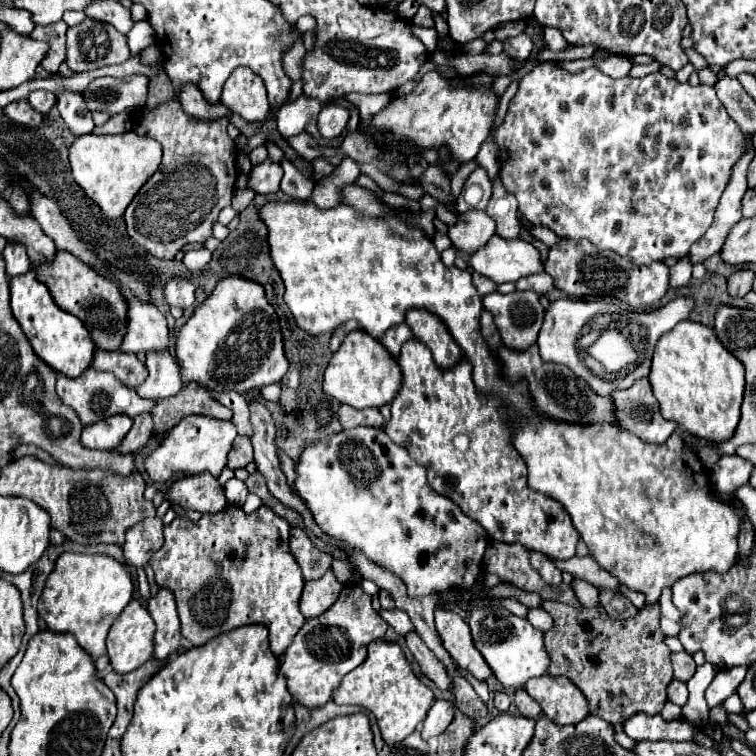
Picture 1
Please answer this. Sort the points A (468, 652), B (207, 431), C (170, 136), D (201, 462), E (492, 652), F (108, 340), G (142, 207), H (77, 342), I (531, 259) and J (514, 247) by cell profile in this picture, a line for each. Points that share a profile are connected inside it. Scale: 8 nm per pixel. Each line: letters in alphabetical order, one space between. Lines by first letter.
A
B D
C G
E
F
H
I J

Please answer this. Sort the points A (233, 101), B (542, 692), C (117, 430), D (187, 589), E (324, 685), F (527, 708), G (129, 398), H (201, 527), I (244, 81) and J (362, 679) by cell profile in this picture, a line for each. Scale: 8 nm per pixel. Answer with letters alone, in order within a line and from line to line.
A I
B
C
D H
E
F
G
J

